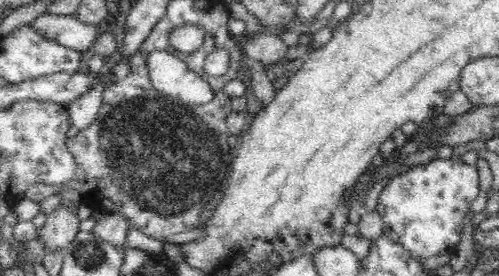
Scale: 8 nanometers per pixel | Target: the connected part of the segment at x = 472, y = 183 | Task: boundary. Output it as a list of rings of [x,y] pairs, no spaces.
[[[453,156],[448,159],[438,157],[428,164],[419,164],[410,167],[407,172],[392,175],[389,184],[384,186],[380,193],[376,211],[382,216],[384,234],[400,244],[413,259],[425,260],[443,254],[461,240],[463,220],[473,200],[479,196],[479,190],[481,184],[476,164],[466,164],[461,158]]]

